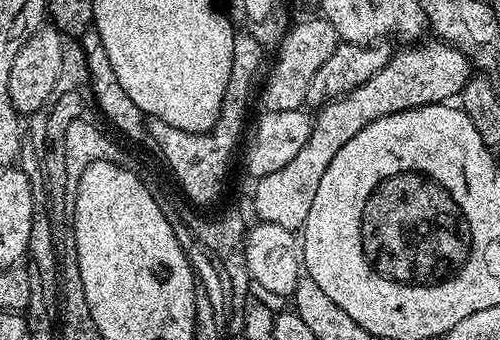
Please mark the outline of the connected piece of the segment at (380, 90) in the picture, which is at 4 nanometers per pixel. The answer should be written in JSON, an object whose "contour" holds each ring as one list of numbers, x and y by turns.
{"contour":[[446,41,427,42,404,46,407,47,404,51,396,50,385,69,369,77,365,85,318,108,311,125,311,136,305,145,301,145,301,153,297,153,289,165,277,169,277,173,269,173,254,184,256,213,262,222,298,232,307,222,313,196,317,193,321,177,325,177,325,169,329,169,333,157,337,157,337,153,341,153,345,144,353,141,353,137,357,137,365,125,414,107,447,103,462,92,463,86,473,75,470,59]]}

